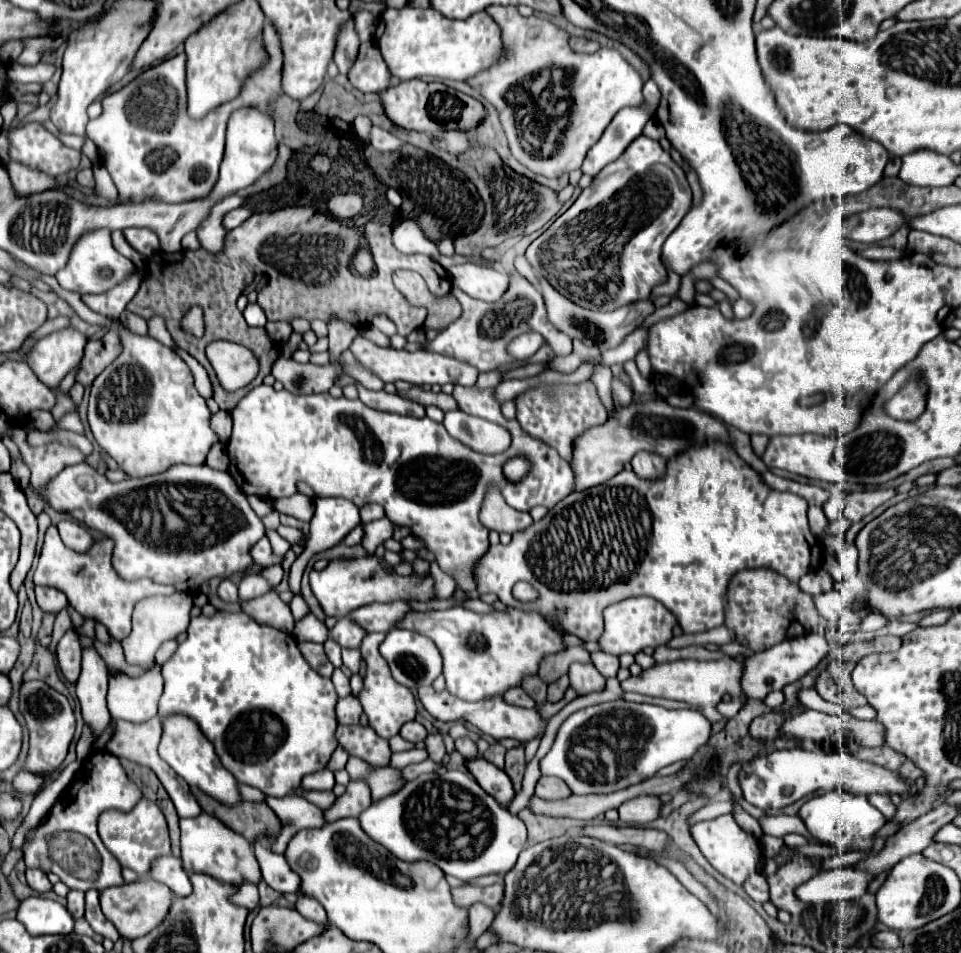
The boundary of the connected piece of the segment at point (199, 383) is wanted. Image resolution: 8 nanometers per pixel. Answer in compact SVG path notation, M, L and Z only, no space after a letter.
M179 350L179 356L189 364L193 376L195 376L195 386L197 386L197 392L207 400L207 398L213 398L213 386L211 386L211 380L209 380L209 374L207 370L193 358L189 356L185 350Z

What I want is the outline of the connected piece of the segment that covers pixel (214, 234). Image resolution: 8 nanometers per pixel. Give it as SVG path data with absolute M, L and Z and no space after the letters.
M229 196L225 200L221 200L219 204L213 206L211 214L207 216L207 220L197 228L197 236L199 236L199 242L201 246L207 250L207 252L213 252L213 254L219 254L223 252L223 246L225 246L225 234L227 230L223 228L221 220L225 216L225 212L241 206L245 202L243 196Z

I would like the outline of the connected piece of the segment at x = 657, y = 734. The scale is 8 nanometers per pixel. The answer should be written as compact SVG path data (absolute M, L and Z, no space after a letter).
M625 700L605 702L599 706L577 710L561 724L551 750L541 760L541 774L563 778L573 788L573 794L609 794L627 788L643 778L655 776L661 768L673 762L689 760L703 744L707 744L709 736L711 722L697 710L669 710L663 706L633 704Z

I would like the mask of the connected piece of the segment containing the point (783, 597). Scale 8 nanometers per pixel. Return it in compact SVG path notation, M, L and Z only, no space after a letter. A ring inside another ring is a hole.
M743 570L737 572L727 590L729 618L725 626L735 632L735 640L747 644L755 652L771 648L777 642L807 636L817 632L821 626L831 626L813 608L809 594L801 592L797 584L771 570ZM793 620L793 622L791 622Z

